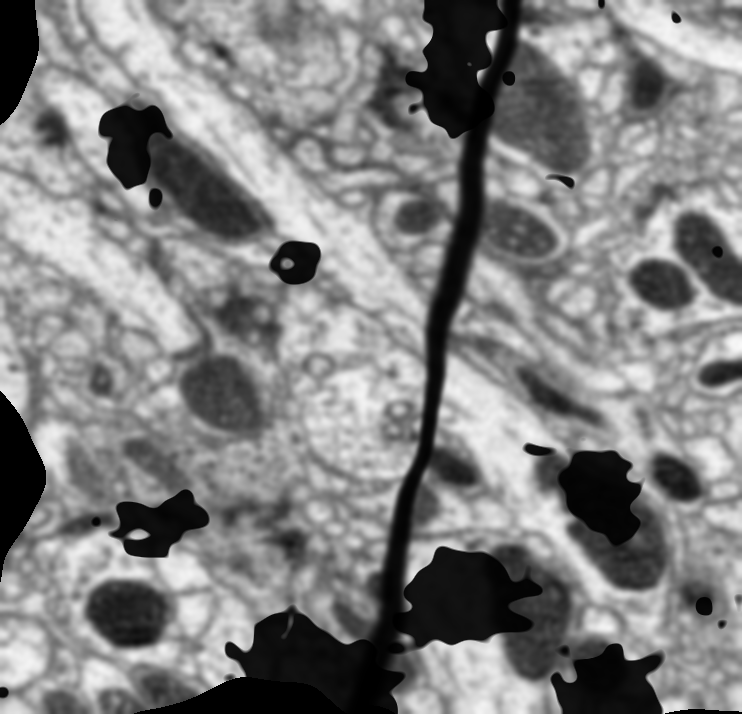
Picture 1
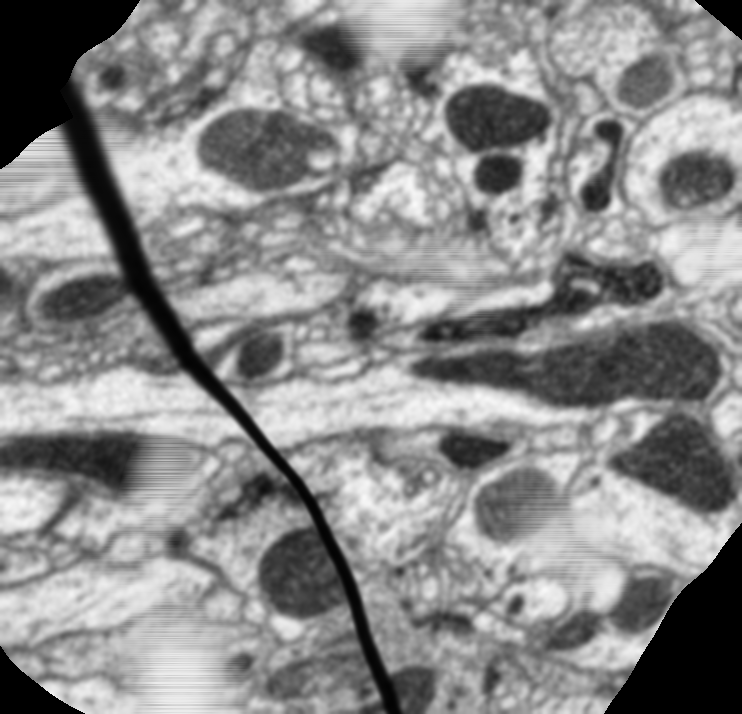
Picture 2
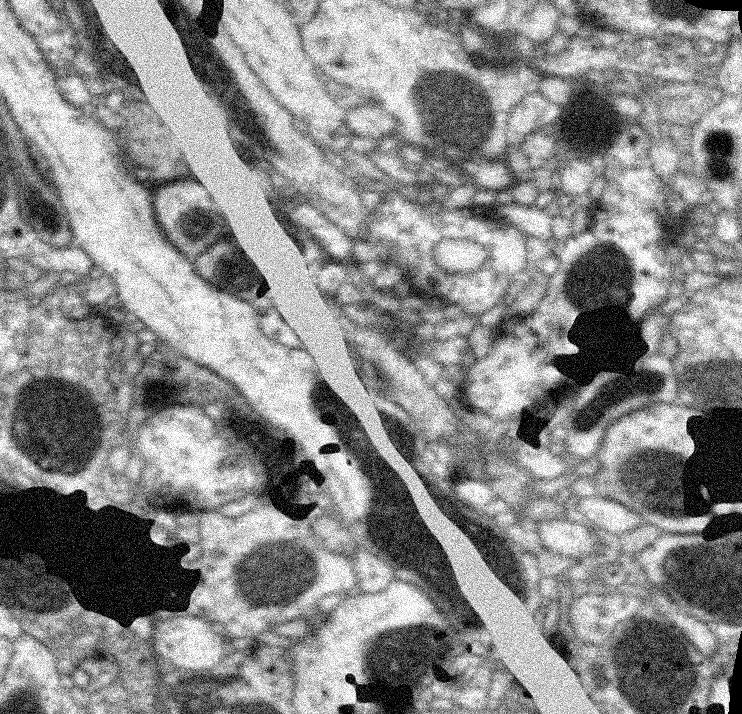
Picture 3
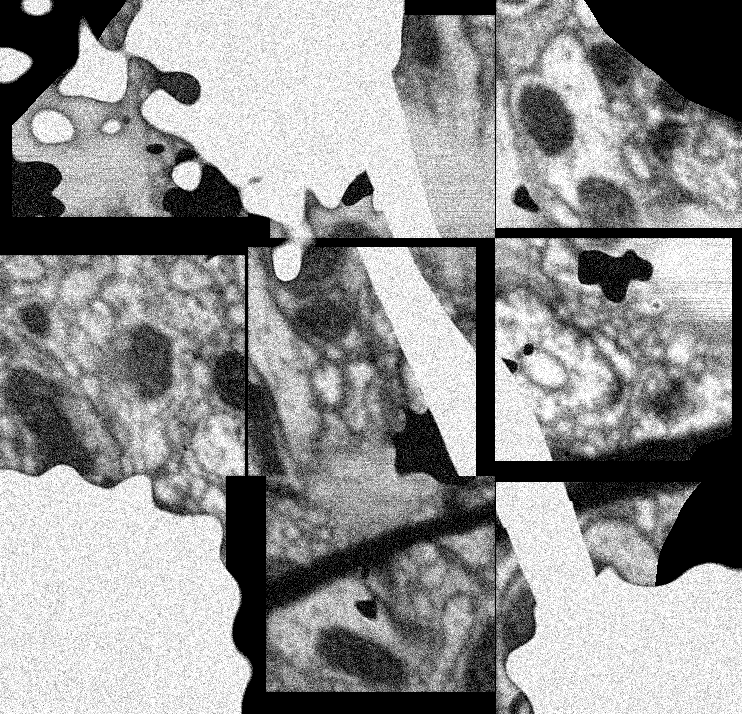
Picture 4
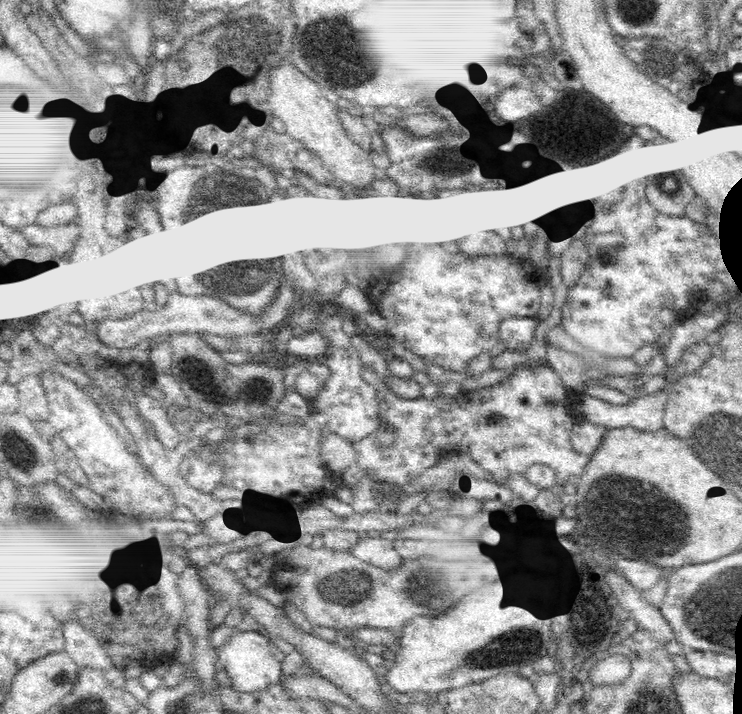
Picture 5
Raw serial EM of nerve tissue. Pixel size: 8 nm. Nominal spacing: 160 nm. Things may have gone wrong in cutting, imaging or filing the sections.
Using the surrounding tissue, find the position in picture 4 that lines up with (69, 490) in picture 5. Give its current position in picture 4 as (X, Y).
(77, 394)

